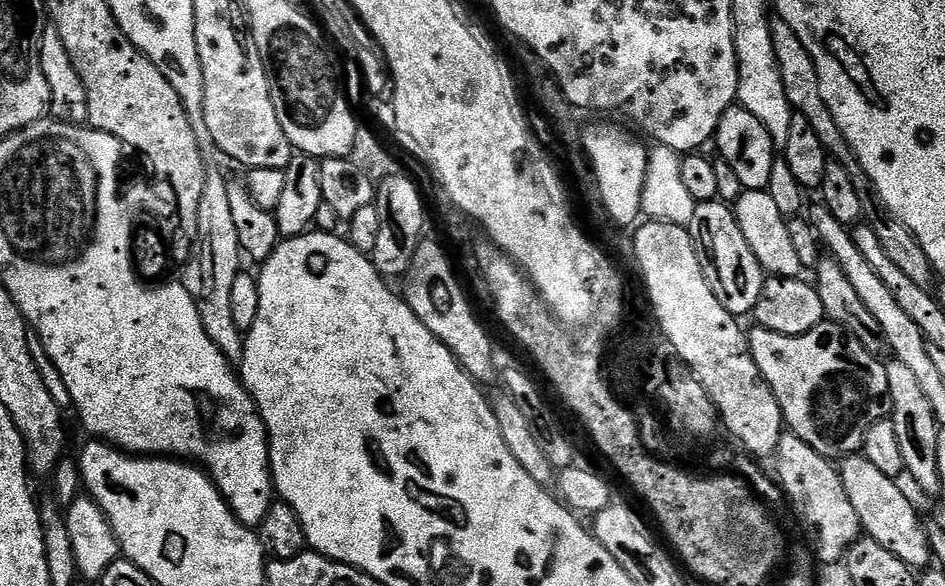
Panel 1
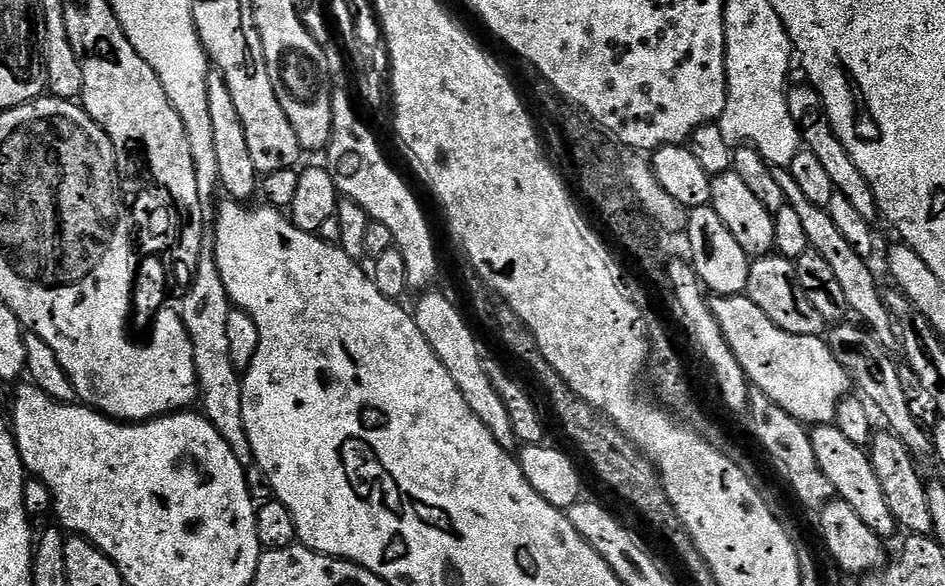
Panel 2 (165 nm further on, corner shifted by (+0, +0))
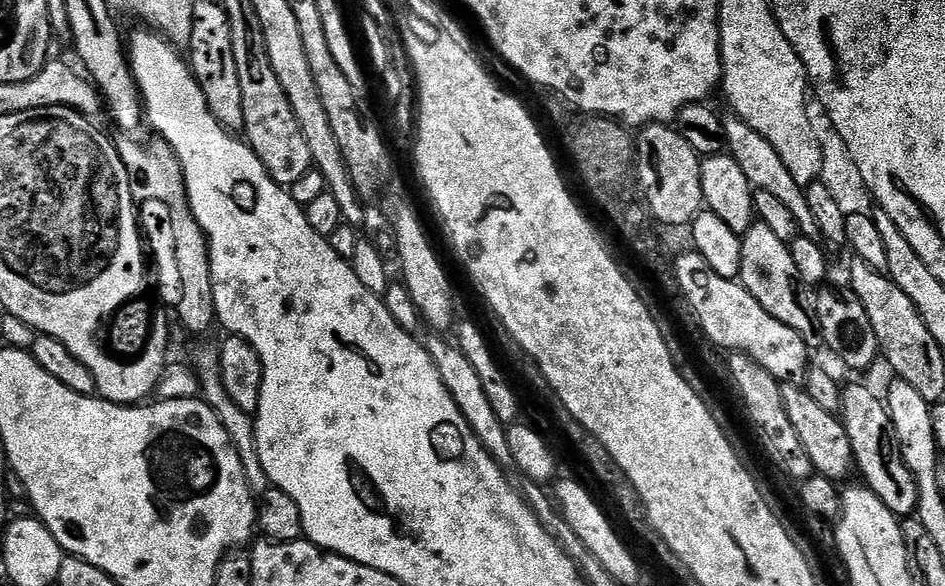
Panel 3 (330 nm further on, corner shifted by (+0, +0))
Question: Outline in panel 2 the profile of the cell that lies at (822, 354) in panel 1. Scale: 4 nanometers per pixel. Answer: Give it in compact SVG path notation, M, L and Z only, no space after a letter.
M746 294L712 296L710 303L714 318L726 338L730 350L734 350L734 358L738 358L742 370L748 376L749 385L755 391L766 394L766 398L770 398L778 406L782 406L782 410L786 410L786 414L790 414L805 426L835 424L838 406L843 402L845 396L853 391L854 383L852 377L848 375L848 371L842 366L842 362L838 362L838 358L834 358L827 339L819 336L786 334L786 330L774 326L774 322L770 322L770 318L766 318L766 314L762 314L762 310L758 310L758 306L754 306L754 302L750 302L750 298Z

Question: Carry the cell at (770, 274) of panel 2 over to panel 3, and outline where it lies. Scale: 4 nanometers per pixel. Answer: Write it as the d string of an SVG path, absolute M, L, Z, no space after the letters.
M756 222L747 232L743 233L740 245L742 246L742 266L738 277L744 289L768 311L778 322L790 326L794 334L802 337L809 346L819 345L820 327L816 321L816 309L813 301L804 297L805 289L800 282L798 266L794 266L792 249L782 238L774 235L770 226Z

